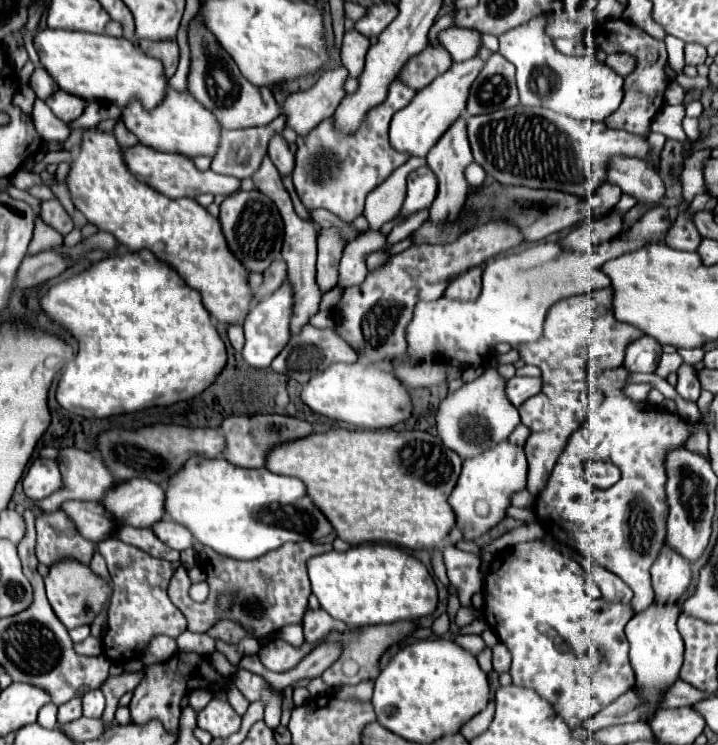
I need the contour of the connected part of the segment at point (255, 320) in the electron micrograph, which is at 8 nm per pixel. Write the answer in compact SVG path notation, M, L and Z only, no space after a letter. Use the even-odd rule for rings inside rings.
M286 280L276 292L272 292L268 298L260 300L246 316L244 322L244 334L246 334L246 344L242 350L244 360L252 368L268 368L272 360L280 354L280 350L286 346L290 340L290 316L292 316L292 306L294 306L294 292L290 282Z

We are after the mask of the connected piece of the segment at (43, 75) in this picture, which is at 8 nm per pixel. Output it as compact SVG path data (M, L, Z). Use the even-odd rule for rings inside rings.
M36 66L36 70L32 72L28 84L40 100L46 100L54 90L58 90L58 84L52 80L52 76L42 66Z

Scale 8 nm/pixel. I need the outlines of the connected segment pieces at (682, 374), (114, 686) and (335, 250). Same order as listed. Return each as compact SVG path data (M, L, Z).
M682 364L678 368L678 384L676 384L676 392L686 398L696 402L700 396L700 384L698 384L698 372L694 370L694 366L690 364Z
M134 672L134 674L110 676L104 682L104 686L102 686L102 692L106 696L106 708L104 708L104 714L102 714L104 726L110 726L114 722L114 712L118 708L120 696L126 694L126 692L132 692L138 686L140 680L142 680L142 672Z
M322 230L318 236L318 264L316 276L322 294L338 284L338 264L342 258L344 240L336 230Z

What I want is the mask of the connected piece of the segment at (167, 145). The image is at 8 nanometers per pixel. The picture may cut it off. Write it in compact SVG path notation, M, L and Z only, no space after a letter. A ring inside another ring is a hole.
M172 88L166 90L166 100L154 108L154 112L146 112L142 104L130 104L130 108L122 110L122 122L126 128L138 138L140 144L152 146L162 152L182 152L184 156L214 156L220 142L220 126L210 110L206 110L192 94L176 92Z

